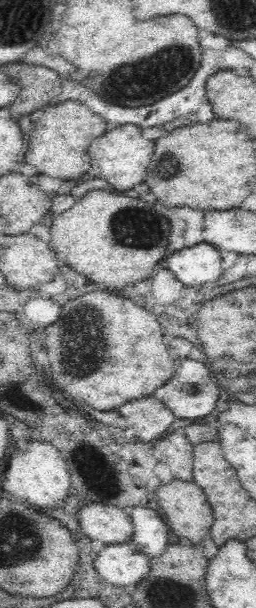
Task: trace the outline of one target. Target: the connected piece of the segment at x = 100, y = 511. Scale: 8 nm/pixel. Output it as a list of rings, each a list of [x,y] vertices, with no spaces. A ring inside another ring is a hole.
[[[101,503],[83,505],[79,509],[78,521],[88,538],[98,539],[106,546],[128,542],[134,532],[129,511]]]

